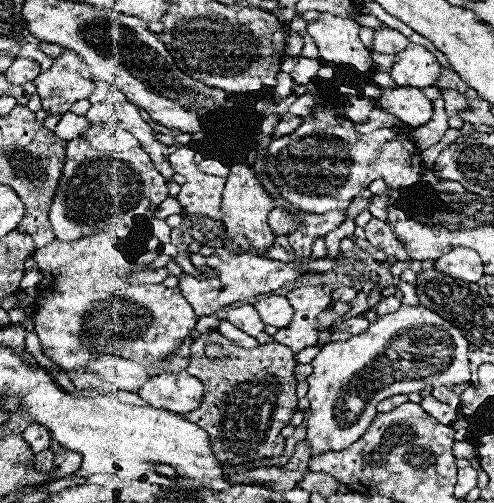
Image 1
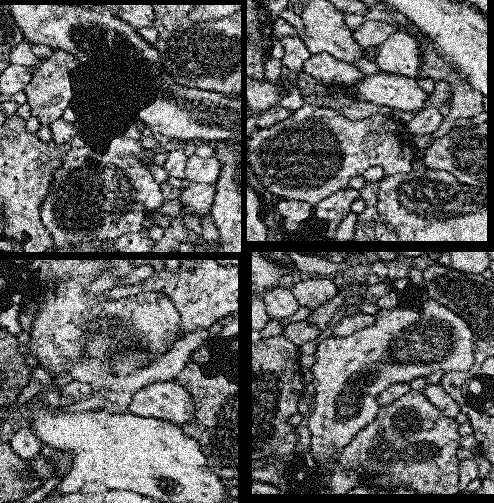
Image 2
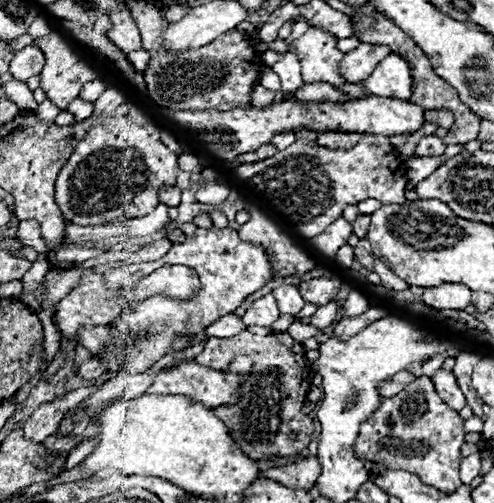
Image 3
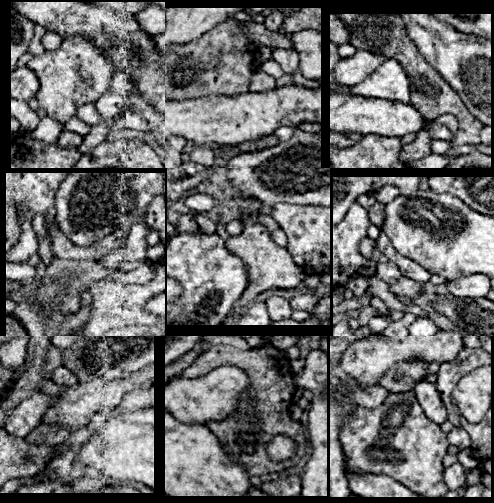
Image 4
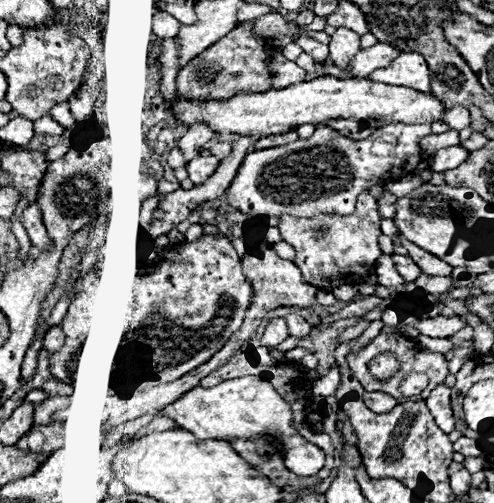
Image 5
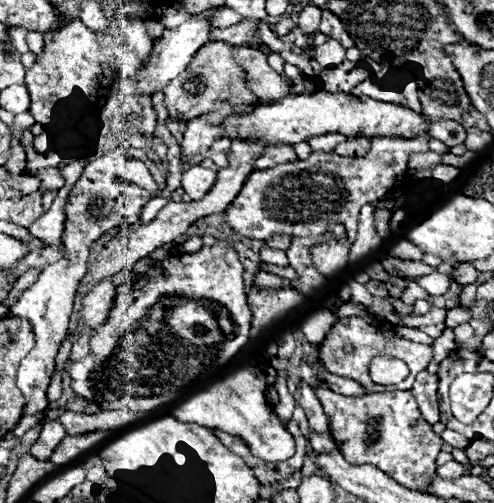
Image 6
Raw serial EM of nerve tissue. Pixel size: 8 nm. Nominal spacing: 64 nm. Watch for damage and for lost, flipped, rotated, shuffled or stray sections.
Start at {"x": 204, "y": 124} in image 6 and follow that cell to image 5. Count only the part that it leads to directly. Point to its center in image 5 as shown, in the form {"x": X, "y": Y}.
{"x": 197, "y": 136}

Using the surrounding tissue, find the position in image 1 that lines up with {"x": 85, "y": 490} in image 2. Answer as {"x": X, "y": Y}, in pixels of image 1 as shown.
{"x": 95, "y": 482}

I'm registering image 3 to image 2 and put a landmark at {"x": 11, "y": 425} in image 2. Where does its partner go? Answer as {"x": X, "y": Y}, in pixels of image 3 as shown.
{"x": 27, "y": 408}

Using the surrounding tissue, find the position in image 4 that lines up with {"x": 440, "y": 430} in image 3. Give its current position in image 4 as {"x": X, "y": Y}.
{"x": 425, "y": 440}

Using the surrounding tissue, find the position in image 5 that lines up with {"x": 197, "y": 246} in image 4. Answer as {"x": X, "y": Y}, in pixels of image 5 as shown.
{"x": 211, "y": 258}

